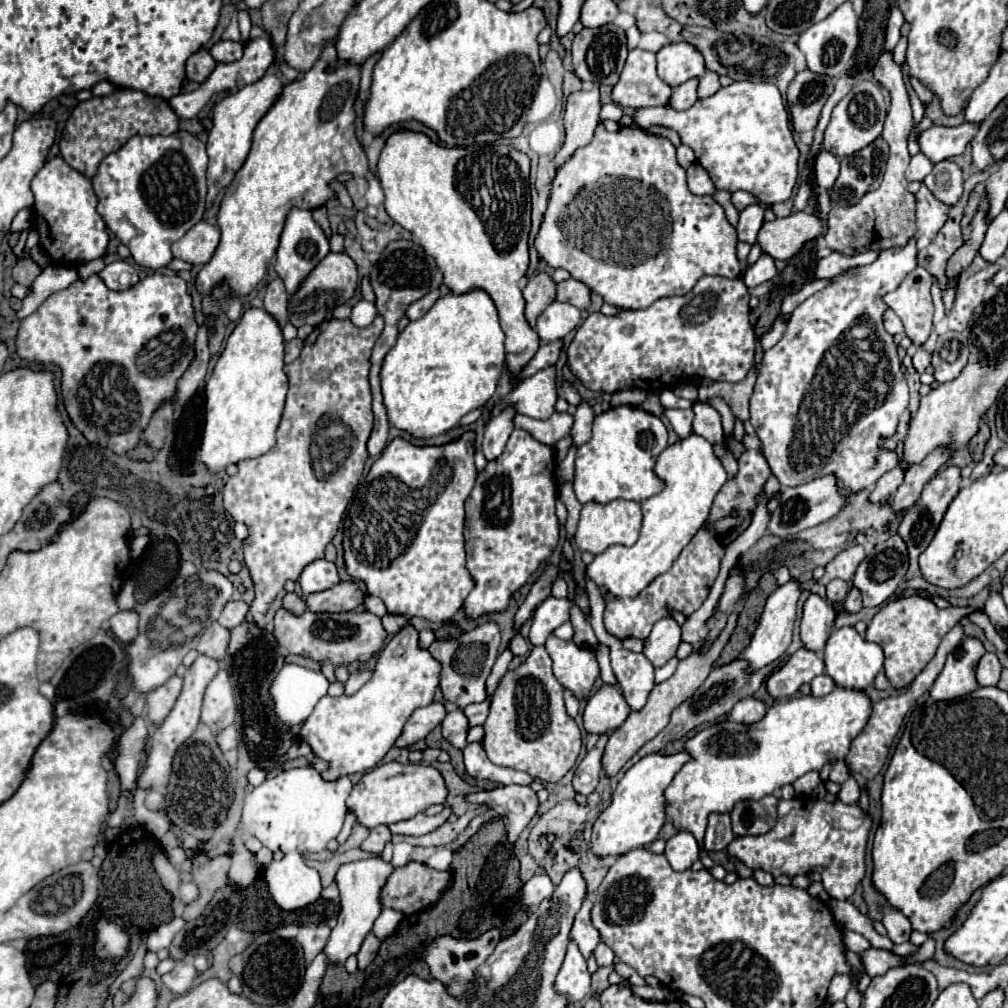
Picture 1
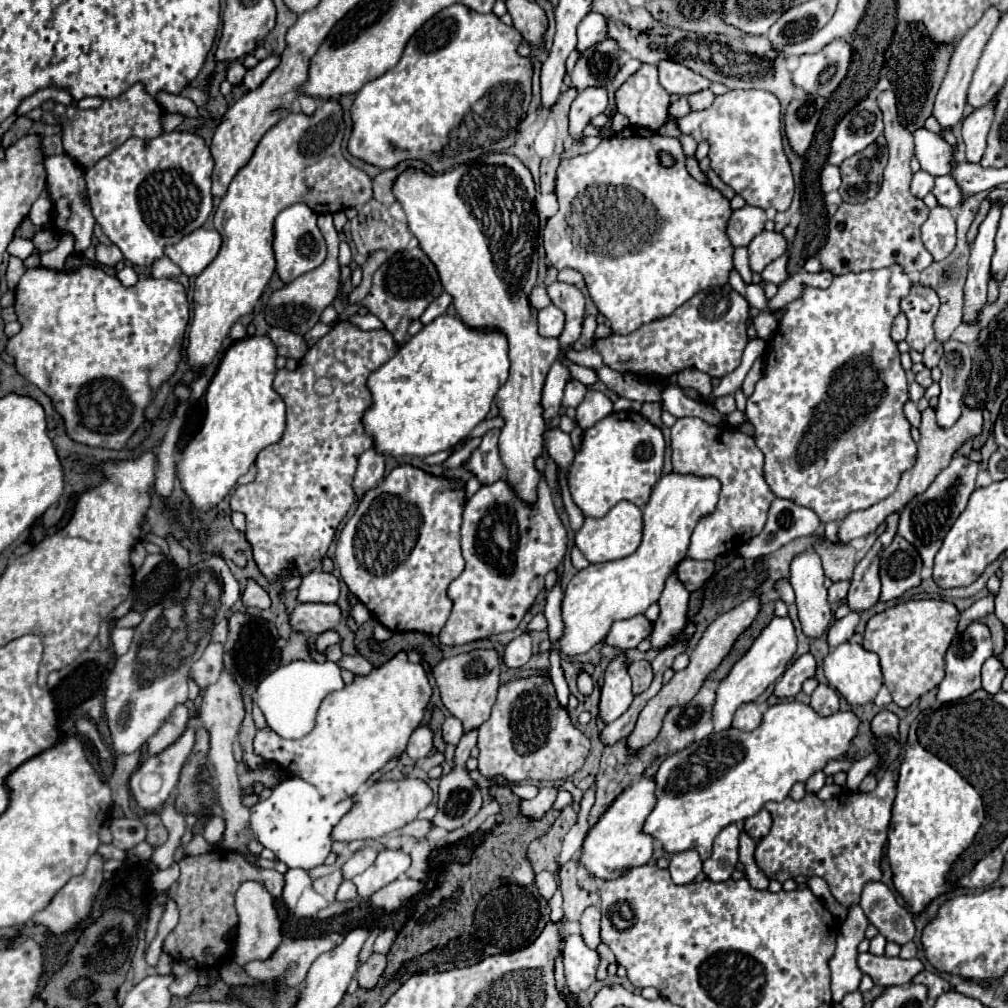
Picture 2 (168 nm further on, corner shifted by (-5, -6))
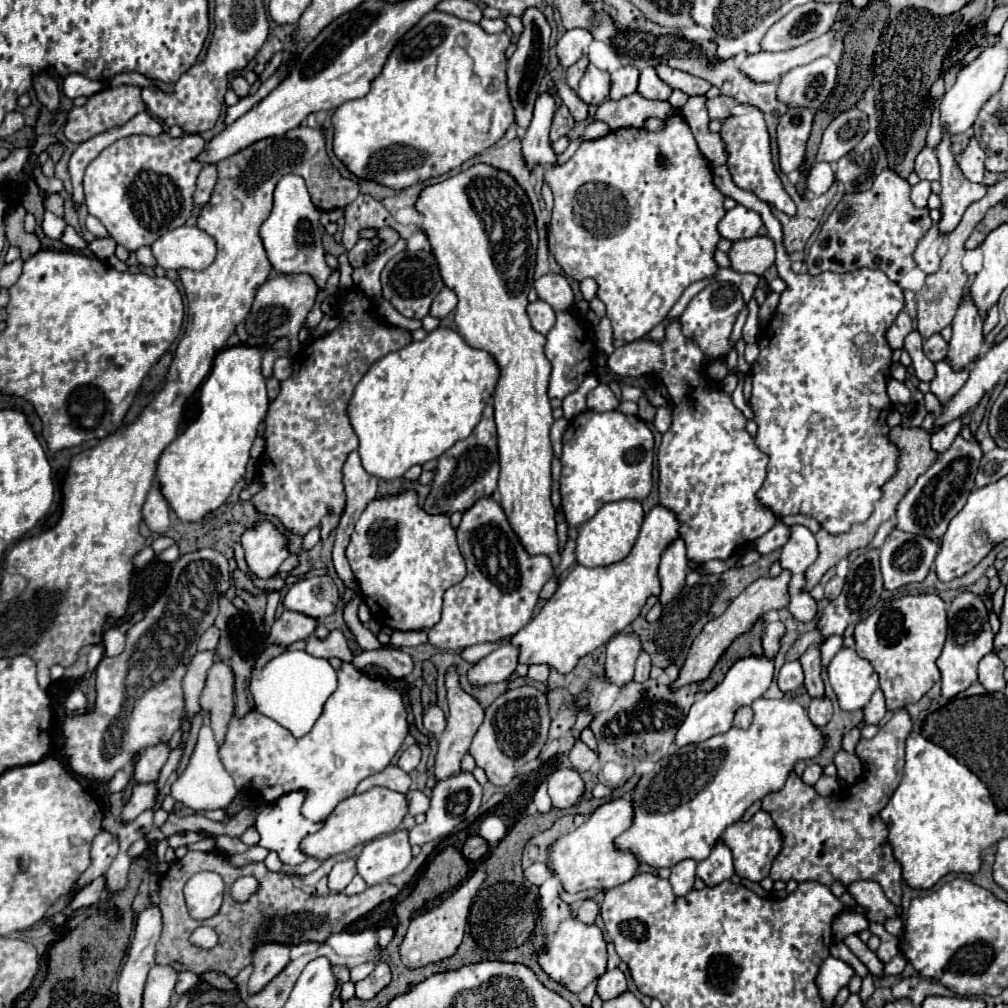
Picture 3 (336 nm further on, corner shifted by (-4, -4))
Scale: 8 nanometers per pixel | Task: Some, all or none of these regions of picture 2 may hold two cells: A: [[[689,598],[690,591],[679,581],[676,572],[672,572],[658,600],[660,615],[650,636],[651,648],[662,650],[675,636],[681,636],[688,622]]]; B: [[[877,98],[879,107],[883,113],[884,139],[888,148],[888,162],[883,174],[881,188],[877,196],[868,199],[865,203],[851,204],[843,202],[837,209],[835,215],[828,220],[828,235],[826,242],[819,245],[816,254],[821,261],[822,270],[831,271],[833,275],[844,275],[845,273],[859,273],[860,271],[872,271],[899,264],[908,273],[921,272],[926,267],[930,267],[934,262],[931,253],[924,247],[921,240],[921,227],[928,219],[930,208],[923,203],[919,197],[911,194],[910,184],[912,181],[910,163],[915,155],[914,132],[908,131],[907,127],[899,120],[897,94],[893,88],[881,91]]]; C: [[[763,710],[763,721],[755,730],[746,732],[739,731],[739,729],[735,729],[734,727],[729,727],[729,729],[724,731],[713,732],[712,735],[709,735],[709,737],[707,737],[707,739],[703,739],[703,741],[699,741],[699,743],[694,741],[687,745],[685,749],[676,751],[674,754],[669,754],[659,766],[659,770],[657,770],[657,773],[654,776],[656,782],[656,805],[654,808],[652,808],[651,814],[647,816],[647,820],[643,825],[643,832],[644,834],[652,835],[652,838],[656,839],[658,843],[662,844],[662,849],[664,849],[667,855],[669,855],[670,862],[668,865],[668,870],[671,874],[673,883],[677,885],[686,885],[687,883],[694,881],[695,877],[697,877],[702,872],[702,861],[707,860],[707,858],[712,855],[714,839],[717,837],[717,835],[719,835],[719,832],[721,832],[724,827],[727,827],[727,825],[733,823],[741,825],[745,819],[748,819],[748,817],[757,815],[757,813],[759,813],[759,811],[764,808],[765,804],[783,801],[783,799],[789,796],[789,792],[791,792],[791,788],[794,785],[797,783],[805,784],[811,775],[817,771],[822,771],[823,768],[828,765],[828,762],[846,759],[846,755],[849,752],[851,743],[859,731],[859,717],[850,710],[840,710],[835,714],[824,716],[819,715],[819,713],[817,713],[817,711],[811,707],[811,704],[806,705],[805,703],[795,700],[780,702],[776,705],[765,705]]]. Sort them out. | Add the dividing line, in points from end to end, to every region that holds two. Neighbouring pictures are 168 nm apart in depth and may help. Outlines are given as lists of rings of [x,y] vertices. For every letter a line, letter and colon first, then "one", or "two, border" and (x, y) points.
A: one
B: one
C: two, border (669, 856), (681, 850), (693, 849), (698, 852), (702, 860)

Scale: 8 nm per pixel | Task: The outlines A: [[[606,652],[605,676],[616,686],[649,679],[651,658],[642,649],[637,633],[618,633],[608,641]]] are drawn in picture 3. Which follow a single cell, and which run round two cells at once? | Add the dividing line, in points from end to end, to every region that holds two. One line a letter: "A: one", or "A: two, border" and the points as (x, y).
A: two, border (642, 649), (638, 653), (634, 664), (633, 679)

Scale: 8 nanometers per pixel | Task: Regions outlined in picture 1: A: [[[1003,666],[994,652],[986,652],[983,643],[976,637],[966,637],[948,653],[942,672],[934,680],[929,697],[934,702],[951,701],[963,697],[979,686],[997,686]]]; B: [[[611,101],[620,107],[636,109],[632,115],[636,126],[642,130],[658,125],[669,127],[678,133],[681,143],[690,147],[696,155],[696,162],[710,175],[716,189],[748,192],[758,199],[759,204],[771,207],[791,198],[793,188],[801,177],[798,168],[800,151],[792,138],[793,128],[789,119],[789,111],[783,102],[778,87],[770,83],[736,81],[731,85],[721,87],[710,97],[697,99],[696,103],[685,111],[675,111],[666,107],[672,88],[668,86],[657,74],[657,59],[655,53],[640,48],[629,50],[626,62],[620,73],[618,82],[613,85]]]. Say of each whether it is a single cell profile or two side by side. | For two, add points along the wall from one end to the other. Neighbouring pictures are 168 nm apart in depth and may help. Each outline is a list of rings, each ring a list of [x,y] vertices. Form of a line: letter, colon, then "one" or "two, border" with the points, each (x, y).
A: two, border (986, 652), (979, 659), (975, 668), (975, 679), (979, 685)
B: two, border (664, 106), (645, 106), (636, 109)

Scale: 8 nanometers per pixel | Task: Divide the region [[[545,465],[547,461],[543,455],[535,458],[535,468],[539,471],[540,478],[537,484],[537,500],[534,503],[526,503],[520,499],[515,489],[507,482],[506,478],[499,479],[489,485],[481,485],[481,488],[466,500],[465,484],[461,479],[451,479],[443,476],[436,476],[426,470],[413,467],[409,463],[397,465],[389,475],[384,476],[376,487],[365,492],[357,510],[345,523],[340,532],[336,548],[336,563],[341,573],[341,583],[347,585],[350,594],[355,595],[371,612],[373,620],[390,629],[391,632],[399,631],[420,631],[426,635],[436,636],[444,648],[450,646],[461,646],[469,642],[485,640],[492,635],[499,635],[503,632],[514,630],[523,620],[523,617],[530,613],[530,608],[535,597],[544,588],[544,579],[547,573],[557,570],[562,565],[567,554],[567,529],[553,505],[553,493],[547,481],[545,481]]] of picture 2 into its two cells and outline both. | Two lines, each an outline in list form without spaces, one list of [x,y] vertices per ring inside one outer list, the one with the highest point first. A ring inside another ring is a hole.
[[[543,455],[535,458],[540,478],[534,503],[520,499],[506,478],[481,485],[466,500],[460,529],[465,570],[452,581],[447,591],[453,608],[438,635],[444,648],[514,630],[523,617],[529,615],[535,597],[544,588],[547,573],[562,565],[567,554],[567,529],[553,505],[553,493],[545,481],[545,465],[547,461]]]
[[[402,463],[384,476],[376,487],[366,491],[360,502],[338,537],[335,565],[341,573],[341,583],[369,609],[373,620],[391,632],[420,631],[430,636],[439,635],[453,608],[447,594],[449,585],[465,570],[460,547],[466,505],[465,484],[459,478],[436,476]]]

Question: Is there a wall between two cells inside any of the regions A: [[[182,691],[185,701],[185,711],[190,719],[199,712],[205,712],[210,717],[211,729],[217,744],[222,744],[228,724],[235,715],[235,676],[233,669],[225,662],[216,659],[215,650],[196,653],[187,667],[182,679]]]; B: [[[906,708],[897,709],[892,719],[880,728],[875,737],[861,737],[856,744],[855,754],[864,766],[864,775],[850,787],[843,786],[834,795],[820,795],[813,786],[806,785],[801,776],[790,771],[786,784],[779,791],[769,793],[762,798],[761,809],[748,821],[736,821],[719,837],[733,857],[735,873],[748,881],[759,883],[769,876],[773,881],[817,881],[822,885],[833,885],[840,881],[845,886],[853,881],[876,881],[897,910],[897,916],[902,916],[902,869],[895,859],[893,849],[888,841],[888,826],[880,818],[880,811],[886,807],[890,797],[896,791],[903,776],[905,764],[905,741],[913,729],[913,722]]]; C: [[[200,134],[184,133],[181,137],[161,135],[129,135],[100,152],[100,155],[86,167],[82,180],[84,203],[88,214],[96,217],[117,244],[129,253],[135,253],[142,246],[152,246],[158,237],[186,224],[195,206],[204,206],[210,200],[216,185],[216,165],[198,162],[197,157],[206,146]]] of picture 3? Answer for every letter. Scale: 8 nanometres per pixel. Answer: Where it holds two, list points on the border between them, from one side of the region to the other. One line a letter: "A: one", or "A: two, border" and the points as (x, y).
A: two, border (216, 659), (207, 669), (205, 683), (198, 697), (201, 711)
B: two, border (761, 808), (771, 816), (782, 839), (781, 848), (772, 861), (769, 875)
C: two, border (203, 164), (197, 174), (192, 194), (192, 200), (195, 205)

